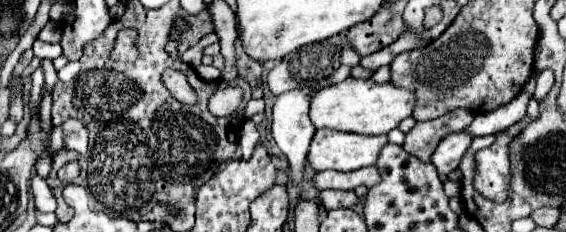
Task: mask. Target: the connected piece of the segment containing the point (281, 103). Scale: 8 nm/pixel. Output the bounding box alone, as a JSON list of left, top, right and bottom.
[271,65,351,183]

